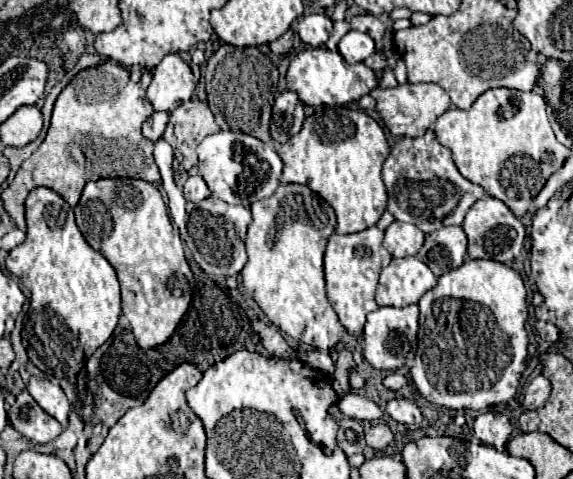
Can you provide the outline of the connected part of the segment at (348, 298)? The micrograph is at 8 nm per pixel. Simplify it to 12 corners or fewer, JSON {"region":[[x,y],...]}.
{"region":[[384,231],[328,239],[328,301],[360,339],[392,255]]}

